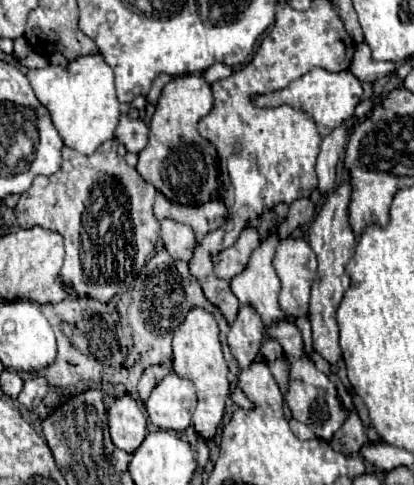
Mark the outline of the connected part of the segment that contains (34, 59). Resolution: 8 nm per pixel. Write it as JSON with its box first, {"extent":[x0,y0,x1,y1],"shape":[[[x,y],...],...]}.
{"extent":[17,52,49,70],"shape":[[[31,52],[27,58],[21,58],[21,60],[17,60],[21,66],[25,66],[27,70],[31,70],[31,68],[45,68],[49,62],[47,62],[47,58],[45,56],[41,56],[41,54],[37,54],[37,52]]]}

